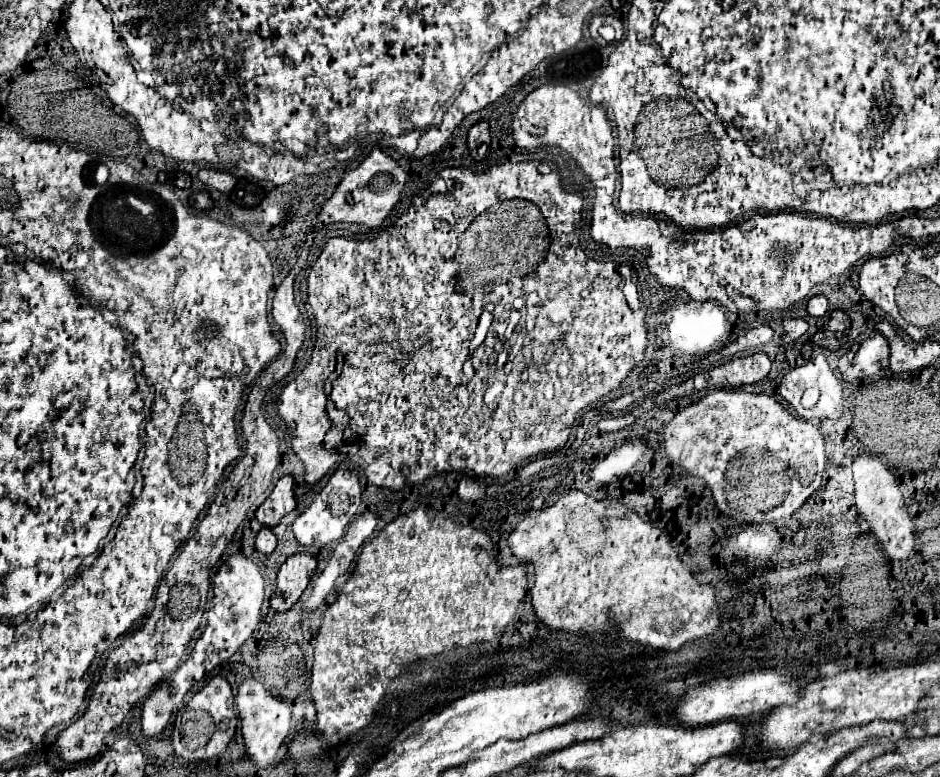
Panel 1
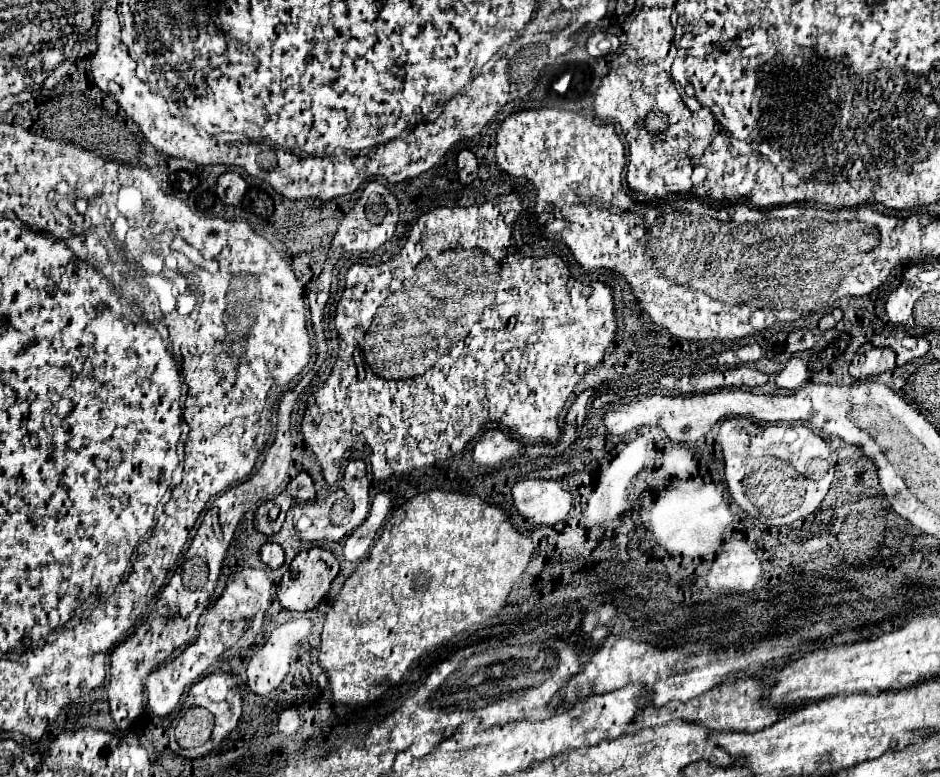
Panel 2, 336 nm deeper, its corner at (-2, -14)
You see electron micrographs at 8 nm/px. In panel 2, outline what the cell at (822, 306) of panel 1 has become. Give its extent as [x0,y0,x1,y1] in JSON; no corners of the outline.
[819,309,843,331]

